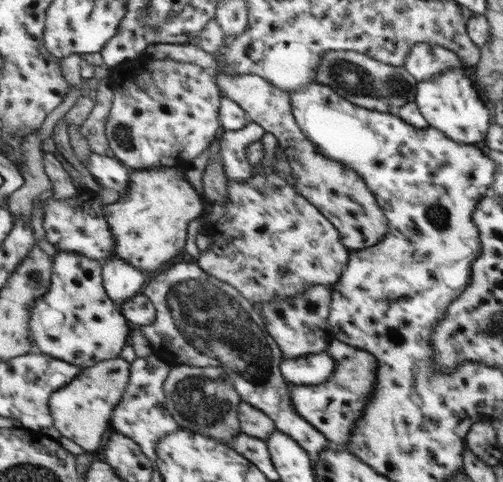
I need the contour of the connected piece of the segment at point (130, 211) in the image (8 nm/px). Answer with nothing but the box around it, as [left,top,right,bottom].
[103,168,206,272]

